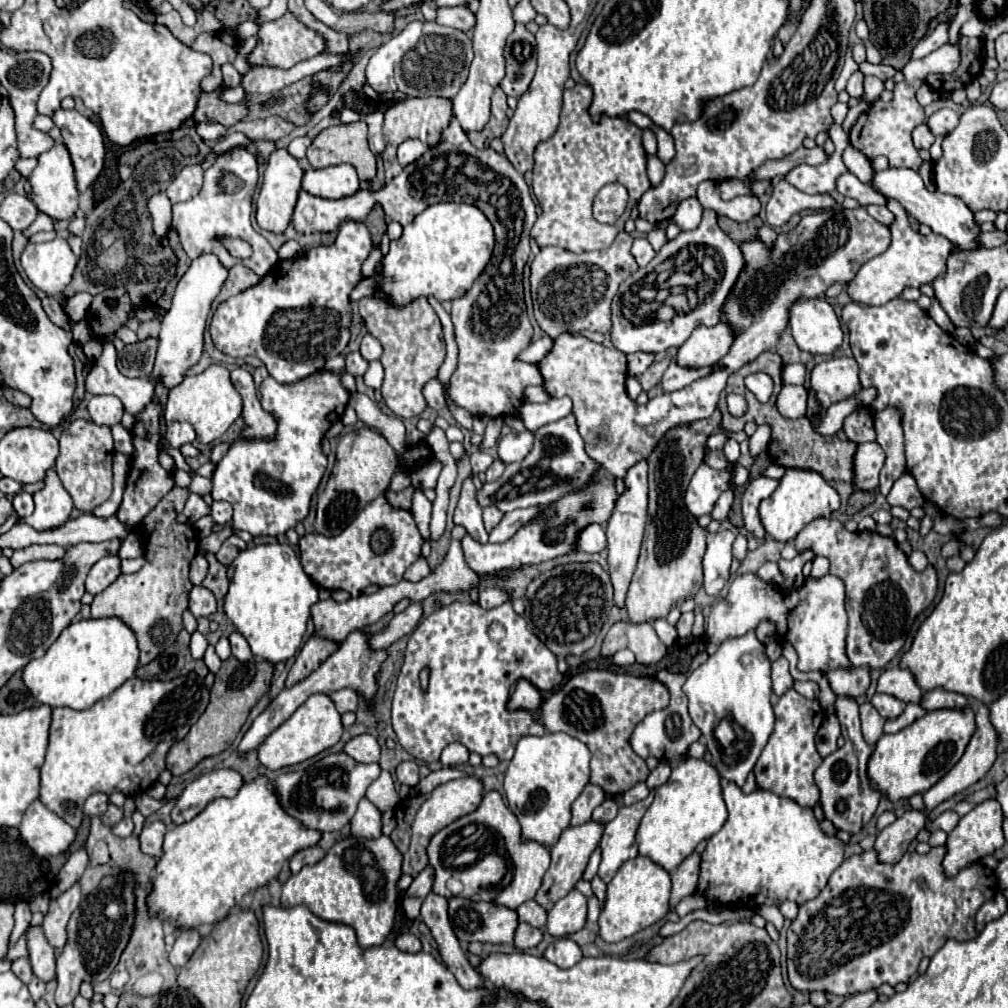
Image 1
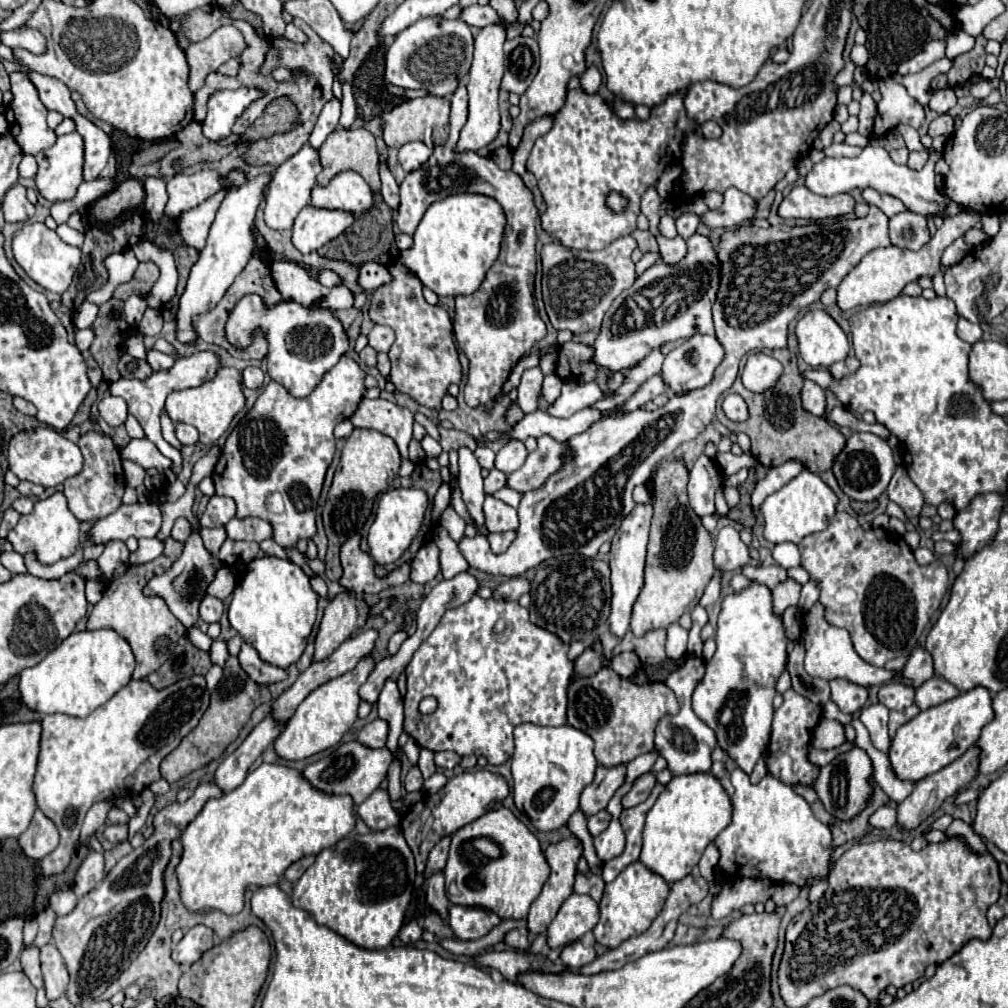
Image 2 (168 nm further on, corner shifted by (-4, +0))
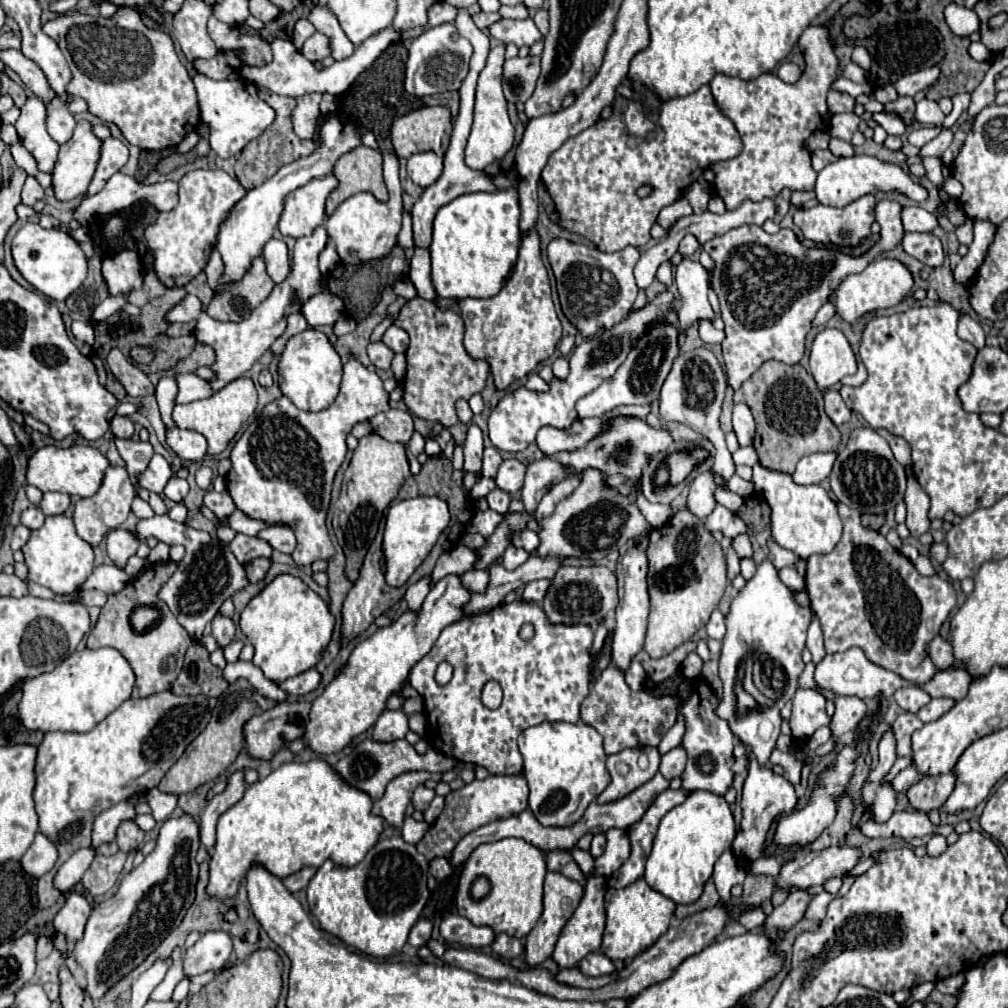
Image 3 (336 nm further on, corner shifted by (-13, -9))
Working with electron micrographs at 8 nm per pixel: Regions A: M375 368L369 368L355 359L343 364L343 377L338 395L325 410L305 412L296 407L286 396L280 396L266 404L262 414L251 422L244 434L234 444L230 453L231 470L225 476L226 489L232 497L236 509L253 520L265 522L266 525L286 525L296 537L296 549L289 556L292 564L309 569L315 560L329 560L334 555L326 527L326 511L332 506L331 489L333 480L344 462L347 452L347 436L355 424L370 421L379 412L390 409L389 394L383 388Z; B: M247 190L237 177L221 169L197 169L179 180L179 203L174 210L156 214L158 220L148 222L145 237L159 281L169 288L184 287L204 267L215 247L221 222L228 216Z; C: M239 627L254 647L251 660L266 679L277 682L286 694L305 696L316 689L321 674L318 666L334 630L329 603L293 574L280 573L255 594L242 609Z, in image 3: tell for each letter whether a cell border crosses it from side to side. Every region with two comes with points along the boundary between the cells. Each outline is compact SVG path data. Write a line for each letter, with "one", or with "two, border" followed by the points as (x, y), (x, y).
A: one
B: one
C: two, border (317, 668), (309, 667), (278, 683)

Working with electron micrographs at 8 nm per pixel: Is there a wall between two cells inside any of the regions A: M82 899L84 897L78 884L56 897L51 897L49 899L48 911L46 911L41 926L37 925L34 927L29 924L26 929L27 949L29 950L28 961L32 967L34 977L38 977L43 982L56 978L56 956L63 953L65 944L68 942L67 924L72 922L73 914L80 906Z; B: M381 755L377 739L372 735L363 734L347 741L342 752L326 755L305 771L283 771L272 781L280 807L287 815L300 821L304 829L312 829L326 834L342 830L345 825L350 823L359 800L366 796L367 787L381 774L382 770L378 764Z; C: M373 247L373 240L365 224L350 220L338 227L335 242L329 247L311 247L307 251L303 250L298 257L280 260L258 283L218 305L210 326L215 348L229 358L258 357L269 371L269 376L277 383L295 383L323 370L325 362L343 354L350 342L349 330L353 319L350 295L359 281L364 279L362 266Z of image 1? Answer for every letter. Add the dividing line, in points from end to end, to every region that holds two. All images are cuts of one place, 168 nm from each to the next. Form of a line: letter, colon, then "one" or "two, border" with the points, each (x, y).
A: two, border (40, 926), (45, 940), (53, 948), (56, 955)
B: two, border (342, 752), (348, 754), (358, 763), (377, 763)
C: one

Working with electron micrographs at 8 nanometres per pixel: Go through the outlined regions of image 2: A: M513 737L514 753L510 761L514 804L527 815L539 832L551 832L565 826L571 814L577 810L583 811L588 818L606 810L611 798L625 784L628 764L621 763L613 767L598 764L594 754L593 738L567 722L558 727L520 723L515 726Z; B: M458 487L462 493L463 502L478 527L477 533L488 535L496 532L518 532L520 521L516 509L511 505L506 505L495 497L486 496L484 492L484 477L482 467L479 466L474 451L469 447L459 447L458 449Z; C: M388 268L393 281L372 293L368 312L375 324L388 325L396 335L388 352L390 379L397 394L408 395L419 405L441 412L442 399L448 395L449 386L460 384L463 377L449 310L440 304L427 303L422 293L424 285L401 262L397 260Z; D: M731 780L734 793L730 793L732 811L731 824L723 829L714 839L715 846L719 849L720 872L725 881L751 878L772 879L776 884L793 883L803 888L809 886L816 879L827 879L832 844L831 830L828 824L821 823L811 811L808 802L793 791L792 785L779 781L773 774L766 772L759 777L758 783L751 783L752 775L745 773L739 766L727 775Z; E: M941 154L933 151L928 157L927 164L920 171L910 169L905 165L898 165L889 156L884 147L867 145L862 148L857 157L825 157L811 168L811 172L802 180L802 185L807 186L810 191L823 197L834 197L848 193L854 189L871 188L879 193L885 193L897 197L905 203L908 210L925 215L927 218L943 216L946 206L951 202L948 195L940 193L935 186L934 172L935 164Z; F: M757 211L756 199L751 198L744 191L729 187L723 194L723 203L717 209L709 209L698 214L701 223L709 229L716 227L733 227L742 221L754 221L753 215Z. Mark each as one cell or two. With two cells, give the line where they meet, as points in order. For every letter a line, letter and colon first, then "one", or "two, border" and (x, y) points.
A: two, border (598, 764), (593, 780), (579, 795), (580, 809)
B: two, border (485, 495), (481, 505), (481, 512), (483, 514), (484, 527), (489, 532)
C: one
D: one
E: one
F: one

